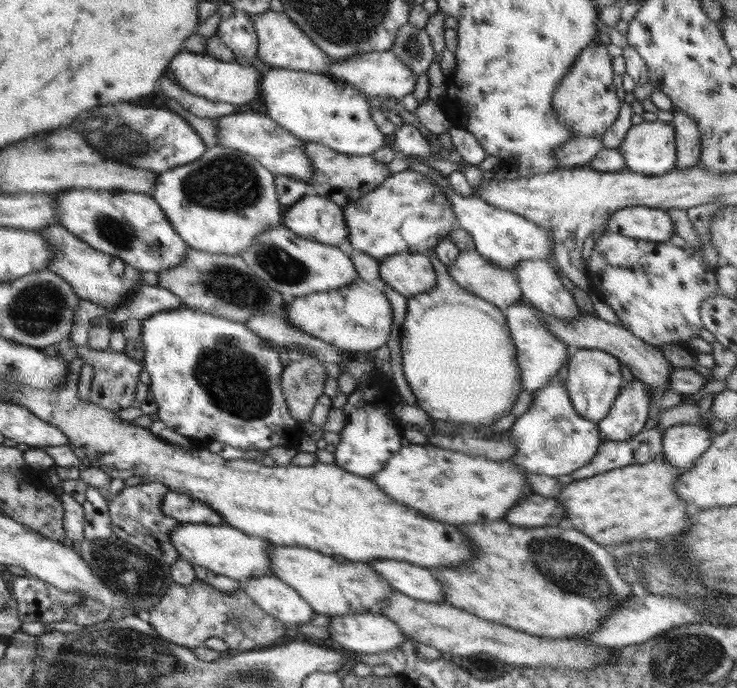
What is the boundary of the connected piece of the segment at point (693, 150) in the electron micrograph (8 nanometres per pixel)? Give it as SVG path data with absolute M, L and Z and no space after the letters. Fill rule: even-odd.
M673 111L674 120L670 124L676 129L676 153L675 168L683 170L698 166L701 153L700 129L694 119L688 115Z

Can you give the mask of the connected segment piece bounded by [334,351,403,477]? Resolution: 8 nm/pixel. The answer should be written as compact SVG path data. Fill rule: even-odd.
M353 351L351 358L345 363L345 370L358 382L358 388L347 396L347 402L341 408L344 412L344 427L339 432L340 442L334 452L334 464L342 470L361 477L370 477L384 468L389 458L396 454L403 446L402 427L393 417L392 406L386 404L365 402L363 392L370 385L375 374L376 366L372 366L367 359L367 351Z

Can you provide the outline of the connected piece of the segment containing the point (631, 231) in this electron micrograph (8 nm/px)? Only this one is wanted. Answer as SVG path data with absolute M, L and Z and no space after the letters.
M631 206L617 210L607 220L607 232L623 234L638 243L669 244L674 225L665 209Z

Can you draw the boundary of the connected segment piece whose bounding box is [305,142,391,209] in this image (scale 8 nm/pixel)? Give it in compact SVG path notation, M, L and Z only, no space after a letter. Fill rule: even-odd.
M305 142L305 146L306 157L311 160L312 169L314 169L308 185L309 192L328 198L341 209L362 198L365 194L376 190L391 174L386 164L374 160L371 155L338 154L326 146L316 144L316 142Z

